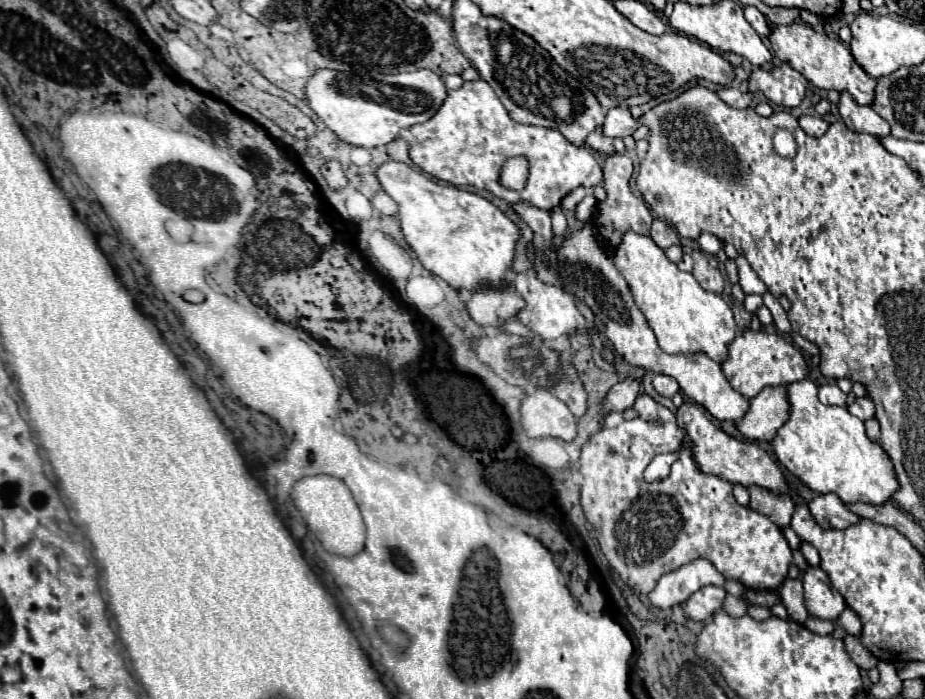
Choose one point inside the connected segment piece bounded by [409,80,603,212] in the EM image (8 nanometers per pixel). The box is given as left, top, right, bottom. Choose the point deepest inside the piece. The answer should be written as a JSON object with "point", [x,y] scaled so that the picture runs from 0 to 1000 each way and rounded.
{"point":[503,205]}

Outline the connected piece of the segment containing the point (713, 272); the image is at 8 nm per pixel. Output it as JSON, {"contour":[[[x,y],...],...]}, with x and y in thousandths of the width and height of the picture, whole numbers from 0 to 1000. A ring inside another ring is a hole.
{"contour":[[[749,358],[747,366],[749,366],[749,395],[754,398],[758,412],[773,418],[773,421],[779,421],[782,409],[784,409],[779,389],[775,383],[766,381],[766,375],[758,358]]]}

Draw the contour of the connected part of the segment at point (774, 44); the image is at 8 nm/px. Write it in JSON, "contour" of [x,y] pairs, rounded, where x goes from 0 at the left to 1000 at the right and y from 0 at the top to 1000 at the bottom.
{"contour":[[[857,31],[851,37],[836,37],[836,46],[831,52],[834,72],[838,80],[853,92],[857,100],[862,100],[875,120],[888,129],[905,129],[905,132],[918,132],[920,140],[929,152],[942,152],[946,146],[946,123],[948,114],[942,112],[920,80],[920,72],[909,57],[901,57],[894,49],[881,46],[870,31]]]}

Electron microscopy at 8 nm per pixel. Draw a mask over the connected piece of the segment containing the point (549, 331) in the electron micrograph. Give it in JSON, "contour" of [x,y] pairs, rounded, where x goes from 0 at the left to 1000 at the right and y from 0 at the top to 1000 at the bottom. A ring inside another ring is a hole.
{"contour":[[[559,392],[559,398],[555,401],[555,412],[565,423],[565,429],[570,432],[570,438],[559,449],[559,455],[570,464],[578,478],[583,478],[587,486],[600,486],[609,478],[617,478],[622,472],[632,469],[632,455],[630,449],[624,443],[622,438],[622,426],[619,421],[611,418],[604,409],[596,409],[585,403],[578,392]]]}

